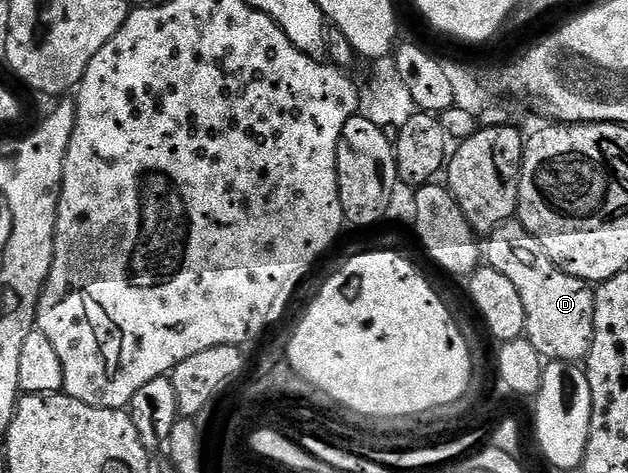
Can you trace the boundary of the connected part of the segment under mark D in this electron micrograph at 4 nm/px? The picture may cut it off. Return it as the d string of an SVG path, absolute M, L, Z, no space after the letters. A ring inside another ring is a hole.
M516 219L508 220L506 224L499 225L494 232L488 233L486 240L489 241L484 241L483 244L484 263L490 268L499 270L499 274L504 274L511 281L523 302L523 314L525 315L524 339L529 340L531 346L535 346L537 353L546 361L584 361L589 354L589 347L593 341L594 289L586 281L561 271L553 263L553 259L547 254L547 250L543 250L540 242Z

